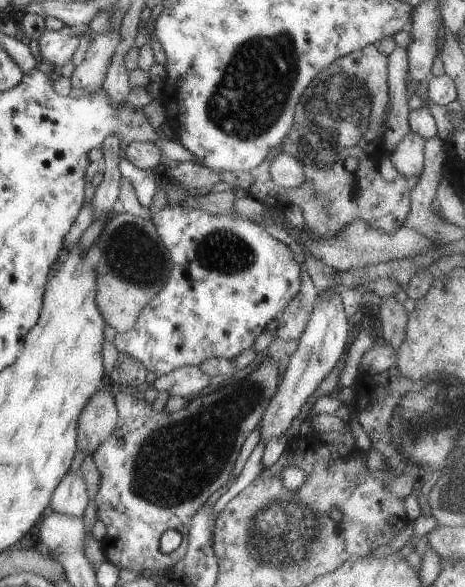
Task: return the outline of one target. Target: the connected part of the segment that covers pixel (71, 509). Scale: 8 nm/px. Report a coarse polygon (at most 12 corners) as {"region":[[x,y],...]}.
{"region":[[66,472],[49,499],[54,512],[82,517],[84,480]]}

